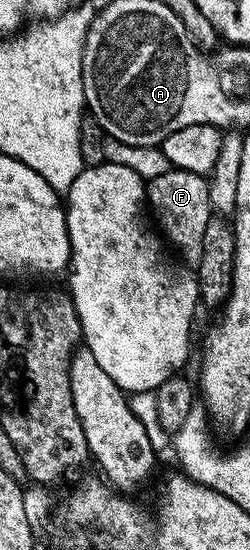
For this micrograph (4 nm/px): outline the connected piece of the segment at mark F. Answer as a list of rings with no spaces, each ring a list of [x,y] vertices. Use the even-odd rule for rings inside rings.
[[[171,167],[165,174],[157,174],[157,178],[146,181],[145,200],[150,211],[151,208],[155,211],[160,230],[167,235],[166,243],[179,251],[178,259],[187,266],[199,264],[206,224],[213,216],[208,177]]]

